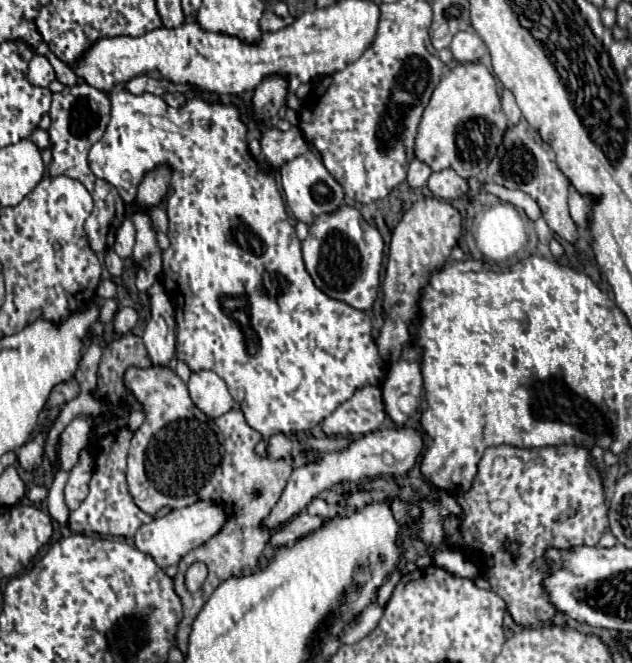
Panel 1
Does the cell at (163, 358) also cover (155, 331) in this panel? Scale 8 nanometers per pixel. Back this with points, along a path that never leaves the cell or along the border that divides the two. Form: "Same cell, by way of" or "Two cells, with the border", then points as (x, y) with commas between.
Same cell, by way of (160, 345)

